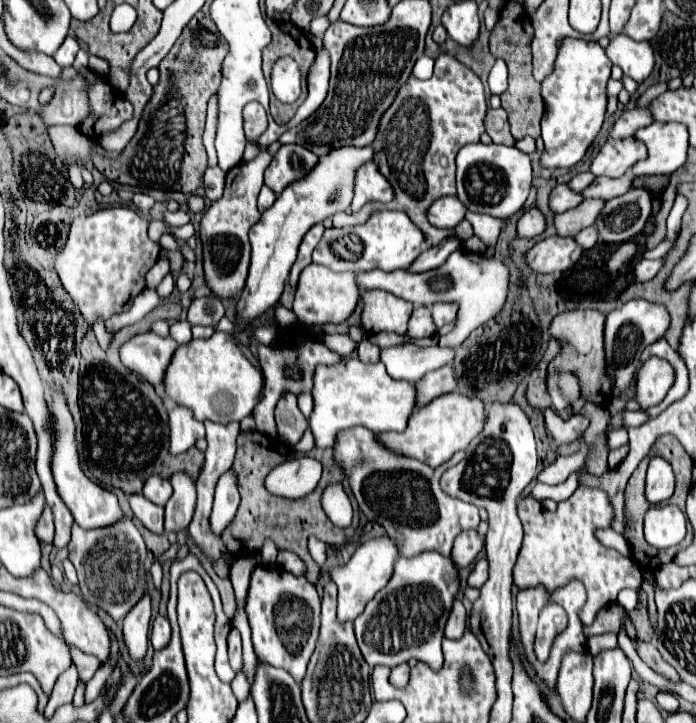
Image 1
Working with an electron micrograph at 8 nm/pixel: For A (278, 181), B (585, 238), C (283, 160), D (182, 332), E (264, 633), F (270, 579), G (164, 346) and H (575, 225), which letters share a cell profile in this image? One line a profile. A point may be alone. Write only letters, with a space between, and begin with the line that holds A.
A C
B
D
E F
G
H

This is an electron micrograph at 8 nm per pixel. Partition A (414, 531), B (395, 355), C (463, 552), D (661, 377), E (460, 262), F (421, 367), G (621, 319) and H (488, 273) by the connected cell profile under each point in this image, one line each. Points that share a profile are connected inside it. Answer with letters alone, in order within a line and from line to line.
A
B F
C
D
E H
G

